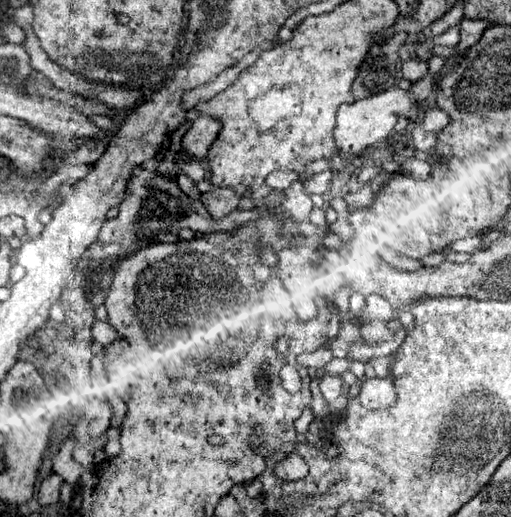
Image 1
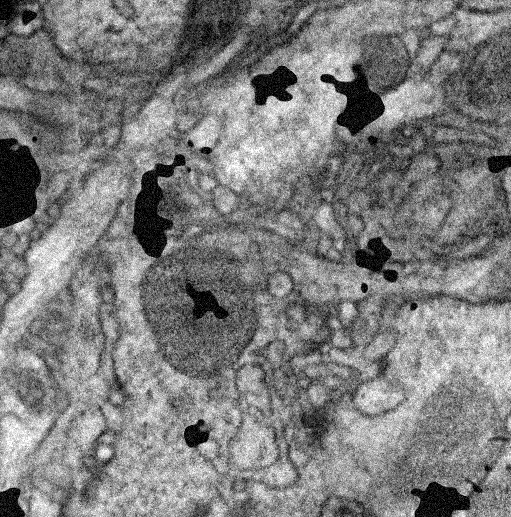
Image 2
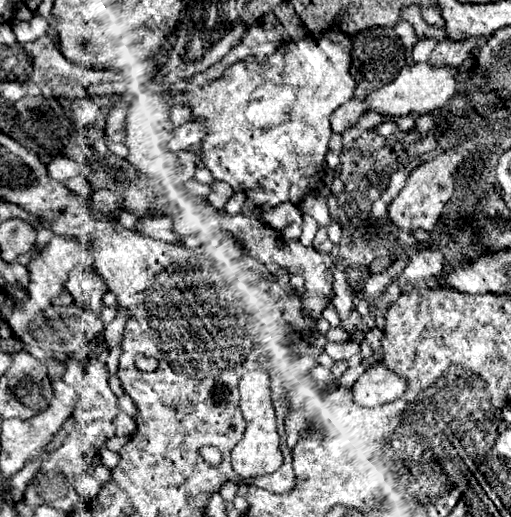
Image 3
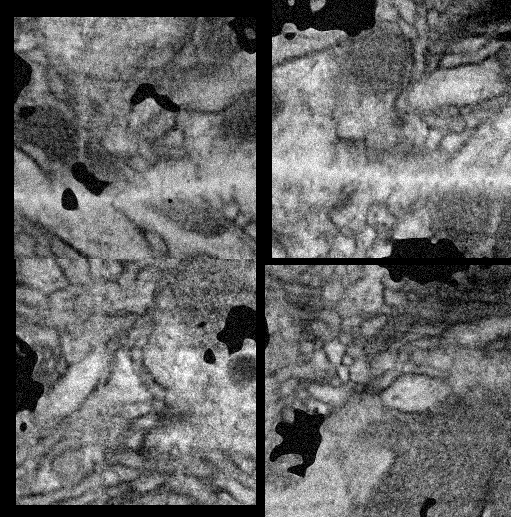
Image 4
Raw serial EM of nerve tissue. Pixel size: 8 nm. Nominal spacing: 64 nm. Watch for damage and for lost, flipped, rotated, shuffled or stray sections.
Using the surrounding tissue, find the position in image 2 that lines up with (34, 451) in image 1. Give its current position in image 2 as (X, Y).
(25, 457)

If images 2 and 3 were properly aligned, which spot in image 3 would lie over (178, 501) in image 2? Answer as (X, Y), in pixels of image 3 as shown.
(182, 508)

